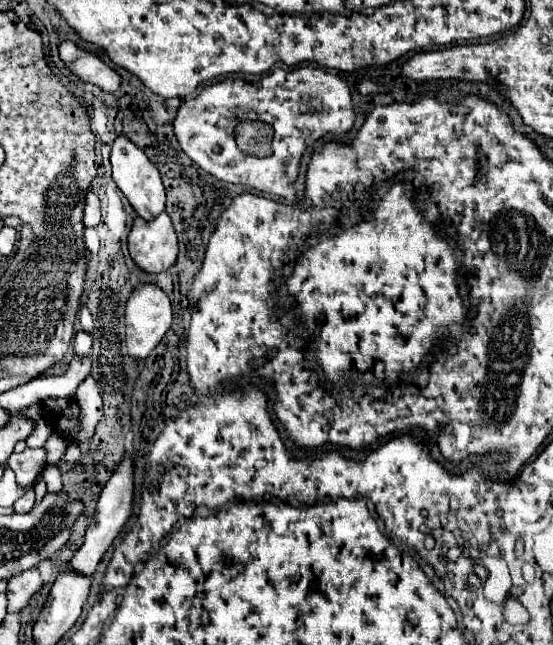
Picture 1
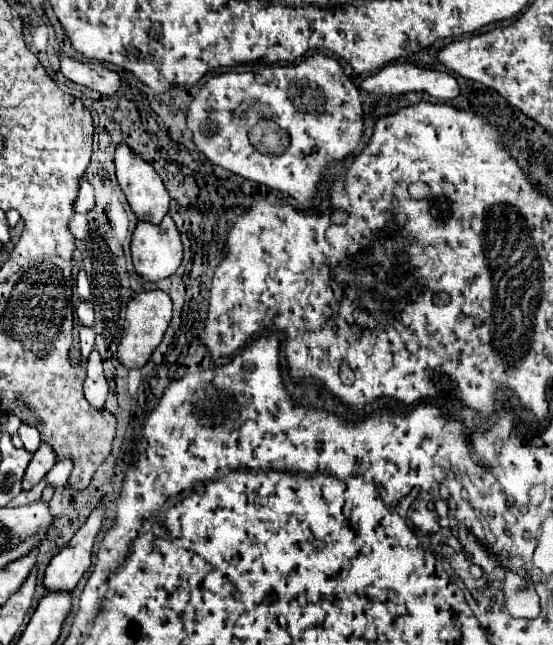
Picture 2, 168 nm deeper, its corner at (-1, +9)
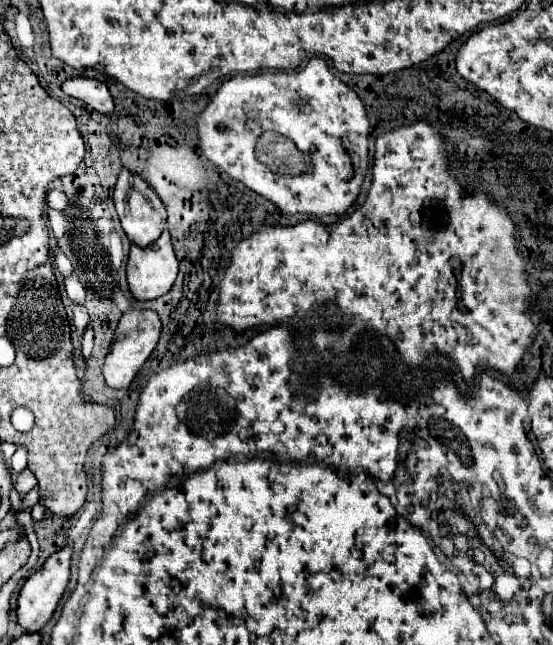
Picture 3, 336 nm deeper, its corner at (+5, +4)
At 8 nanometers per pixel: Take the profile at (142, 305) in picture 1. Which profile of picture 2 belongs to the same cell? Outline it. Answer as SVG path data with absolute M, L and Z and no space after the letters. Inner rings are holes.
M148 290L148 292L136 294L128 304L126 320L124 320L124 334L118 344L118 360L122 362L122 366L128 366L128 370L142 368L152 356L152 352L156 350L156 346L162 342L162 336L168 328L170 318L172 318L172 302L166 292Z

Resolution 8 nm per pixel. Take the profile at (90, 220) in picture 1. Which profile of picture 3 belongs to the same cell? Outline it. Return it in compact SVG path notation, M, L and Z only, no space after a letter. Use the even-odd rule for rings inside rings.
M52 189L48 193L48 205L56 211L64 211L64 207L68 207L68 195L64 191L58 191L58 189Z

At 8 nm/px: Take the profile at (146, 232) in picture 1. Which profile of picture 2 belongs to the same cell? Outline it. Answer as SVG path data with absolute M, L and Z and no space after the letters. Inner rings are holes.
M166 214L162 224L154 226L150 222L138 222L134 236L132 236L132 260L134 260L134 270L138 276L142 276L148 282L158 282L164 278L170 278L180 262L182 262L182 242L178 236L178 230L174 226L174 220Z

